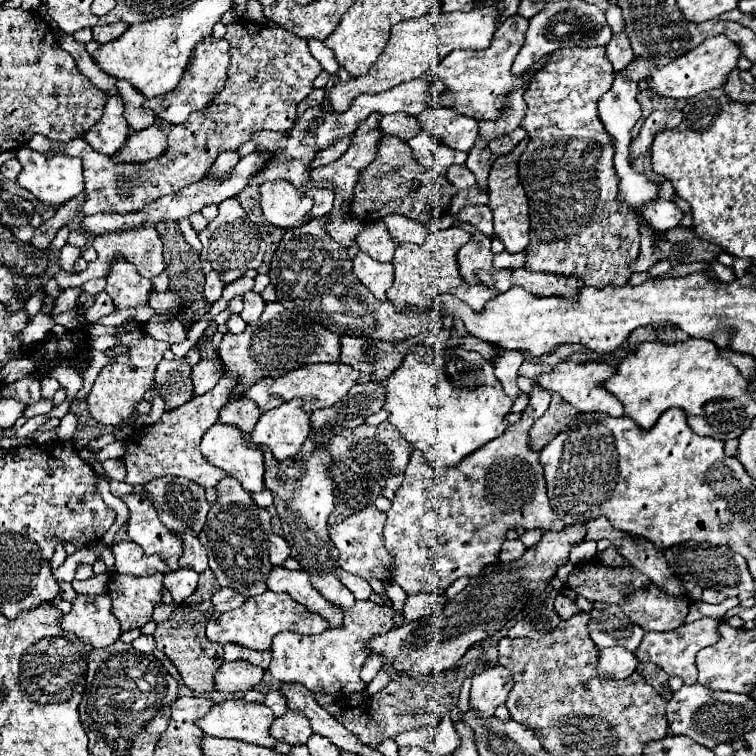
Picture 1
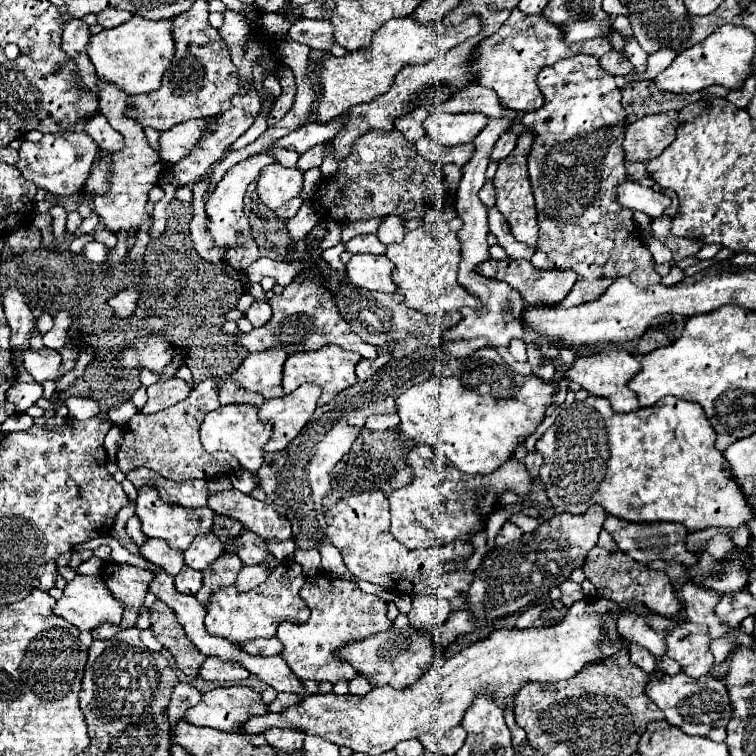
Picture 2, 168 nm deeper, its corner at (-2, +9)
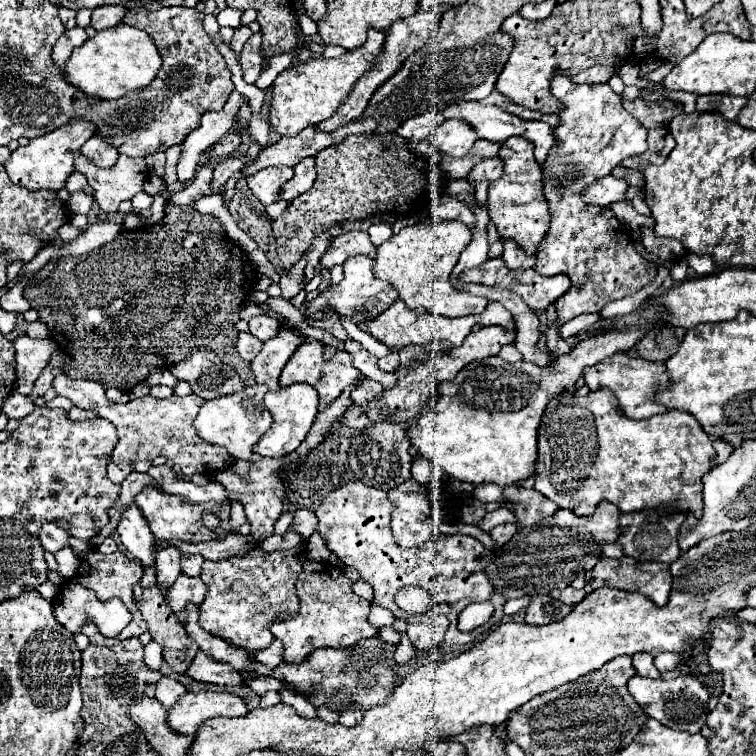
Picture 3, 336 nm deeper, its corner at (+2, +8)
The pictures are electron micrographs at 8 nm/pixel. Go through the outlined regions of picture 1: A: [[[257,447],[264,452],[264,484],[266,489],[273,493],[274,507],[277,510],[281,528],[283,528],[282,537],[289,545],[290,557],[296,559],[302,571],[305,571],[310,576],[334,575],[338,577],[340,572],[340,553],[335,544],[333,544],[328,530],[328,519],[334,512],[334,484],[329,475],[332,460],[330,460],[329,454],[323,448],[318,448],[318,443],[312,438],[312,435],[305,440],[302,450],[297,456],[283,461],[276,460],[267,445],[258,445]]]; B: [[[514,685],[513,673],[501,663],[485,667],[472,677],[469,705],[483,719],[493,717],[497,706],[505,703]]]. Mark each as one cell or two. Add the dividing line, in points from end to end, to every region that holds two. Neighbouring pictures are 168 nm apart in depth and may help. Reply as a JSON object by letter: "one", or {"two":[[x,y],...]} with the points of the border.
{"A":"one","B":"one"}

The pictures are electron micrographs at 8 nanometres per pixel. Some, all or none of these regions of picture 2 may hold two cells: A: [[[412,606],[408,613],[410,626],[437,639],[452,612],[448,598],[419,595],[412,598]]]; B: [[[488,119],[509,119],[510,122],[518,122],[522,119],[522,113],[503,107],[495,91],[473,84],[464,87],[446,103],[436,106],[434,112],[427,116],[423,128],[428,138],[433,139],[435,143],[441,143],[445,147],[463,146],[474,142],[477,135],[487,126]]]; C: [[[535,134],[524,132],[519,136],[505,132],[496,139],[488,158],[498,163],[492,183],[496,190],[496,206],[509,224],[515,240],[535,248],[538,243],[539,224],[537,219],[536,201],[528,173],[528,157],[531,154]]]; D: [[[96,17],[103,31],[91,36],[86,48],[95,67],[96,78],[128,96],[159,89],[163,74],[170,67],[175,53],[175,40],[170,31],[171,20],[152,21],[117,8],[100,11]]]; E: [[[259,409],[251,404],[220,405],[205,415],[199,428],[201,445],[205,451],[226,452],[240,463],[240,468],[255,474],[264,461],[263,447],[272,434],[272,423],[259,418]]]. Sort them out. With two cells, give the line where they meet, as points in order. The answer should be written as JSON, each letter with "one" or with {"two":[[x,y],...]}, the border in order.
{"A":"one","B":{"two":[[435,109],[451,113],[481,113],[488,118]]},"C":{"two":[[518,136],[513,148],[498,163]]},"D":{"two":[[133,17],[111,28],[103,28]]},"E":"one"}

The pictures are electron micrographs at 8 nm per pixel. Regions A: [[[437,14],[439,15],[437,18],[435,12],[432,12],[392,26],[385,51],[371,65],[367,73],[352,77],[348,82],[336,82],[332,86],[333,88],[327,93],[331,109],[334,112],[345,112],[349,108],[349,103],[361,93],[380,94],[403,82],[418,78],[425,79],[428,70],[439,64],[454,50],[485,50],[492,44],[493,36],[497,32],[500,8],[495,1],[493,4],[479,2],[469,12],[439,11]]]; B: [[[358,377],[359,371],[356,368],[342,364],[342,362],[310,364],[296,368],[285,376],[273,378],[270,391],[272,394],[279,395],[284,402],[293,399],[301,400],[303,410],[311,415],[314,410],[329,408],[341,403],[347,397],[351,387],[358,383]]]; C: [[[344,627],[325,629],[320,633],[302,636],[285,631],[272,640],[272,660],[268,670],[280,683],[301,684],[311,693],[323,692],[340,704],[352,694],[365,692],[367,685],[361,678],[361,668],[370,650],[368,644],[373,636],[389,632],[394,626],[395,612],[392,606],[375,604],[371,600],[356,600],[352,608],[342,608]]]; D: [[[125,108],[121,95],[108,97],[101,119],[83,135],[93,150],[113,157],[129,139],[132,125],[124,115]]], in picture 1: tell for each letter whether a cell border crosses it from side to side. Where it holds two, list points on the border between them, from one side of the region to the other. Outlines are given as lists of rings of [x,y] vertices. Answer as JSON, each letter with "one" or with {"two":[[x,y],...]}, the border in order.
{"A":"one","B":"one","C":"one","D":"one"}

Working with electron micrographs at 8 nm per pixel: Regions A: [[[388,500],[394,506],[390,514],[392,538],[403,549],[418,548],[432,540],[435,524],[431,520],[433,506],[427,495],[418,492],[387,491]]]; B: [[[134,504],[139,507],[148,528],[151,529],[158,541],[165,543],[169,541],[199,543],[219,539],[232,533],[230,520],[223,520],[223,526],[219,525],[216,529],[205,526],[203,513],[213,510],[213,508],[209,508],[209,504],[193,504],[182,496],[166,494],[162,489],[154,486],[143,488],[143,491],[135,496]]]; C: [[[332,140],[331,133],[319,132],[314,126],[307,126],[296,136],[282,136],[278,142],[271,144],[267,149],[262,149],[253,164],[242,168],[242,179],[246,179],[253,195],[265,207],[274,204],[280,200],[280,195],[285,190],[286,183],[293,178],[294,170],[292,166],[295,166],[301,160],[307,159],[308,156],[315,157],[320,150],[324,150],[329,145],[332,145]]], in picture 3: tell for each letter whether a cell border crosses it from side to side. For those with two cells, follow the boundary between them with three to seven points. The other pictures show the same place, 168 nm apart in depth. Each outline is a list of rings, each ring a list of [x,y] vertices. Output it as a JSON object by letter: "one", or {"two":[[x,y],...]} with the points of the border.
{"A":"one","B":"one","C":{"two":[[291,167],[283,164],[267,166],[257,170],[246,179]]}}

